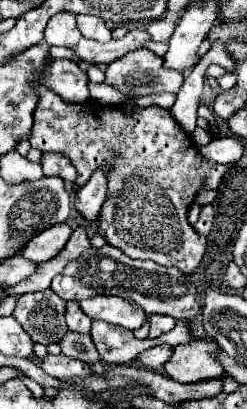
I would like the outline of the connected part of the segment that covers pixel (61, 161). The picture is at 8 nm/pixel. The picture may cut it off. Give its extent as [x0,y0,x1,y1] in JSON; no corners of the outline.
[41,153,75,185]

